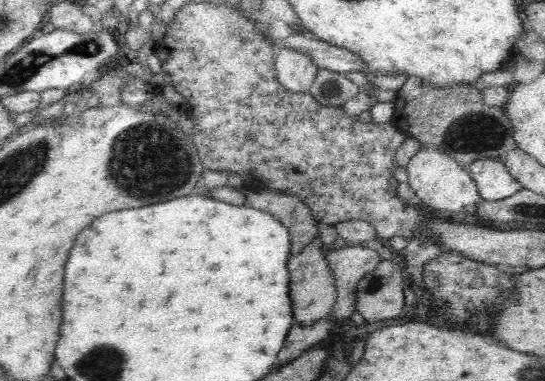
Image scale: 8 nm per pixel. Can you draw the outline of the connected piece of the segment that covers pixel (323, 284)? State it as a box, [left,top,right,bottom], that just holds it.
[288,236,337,326]

